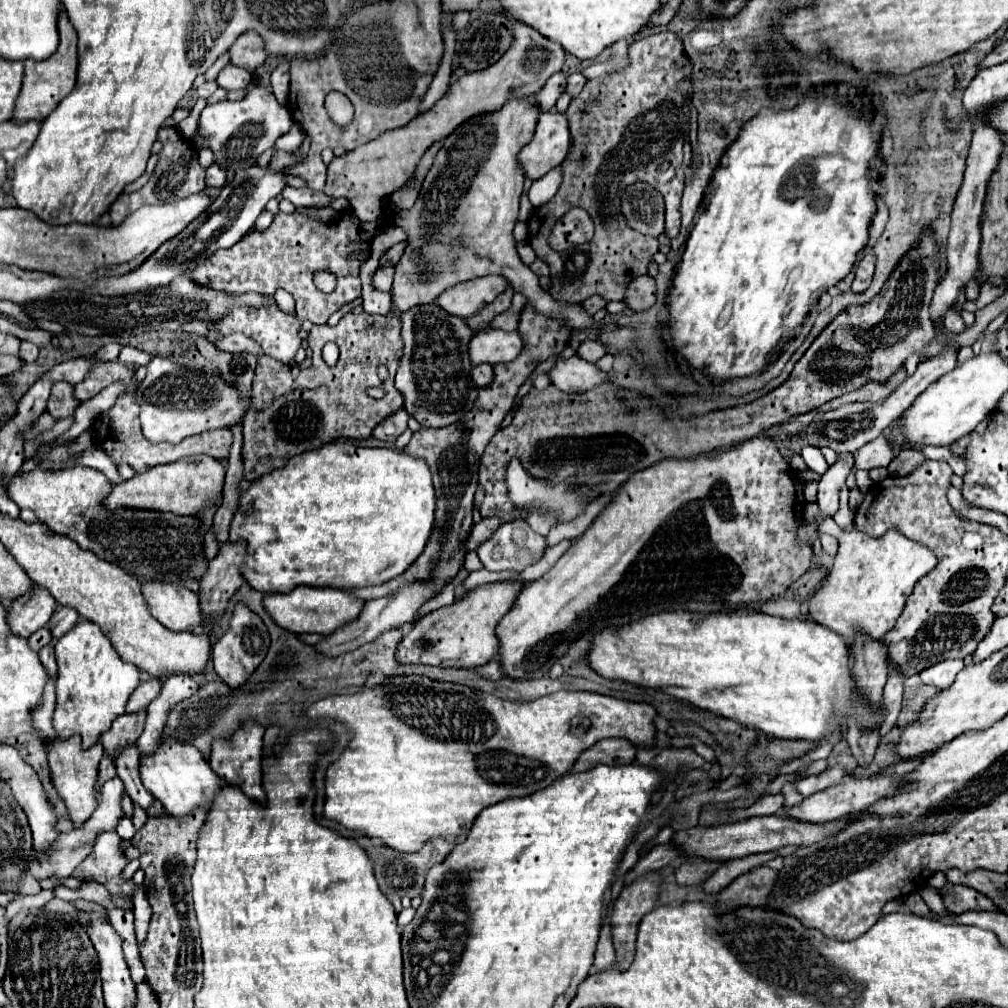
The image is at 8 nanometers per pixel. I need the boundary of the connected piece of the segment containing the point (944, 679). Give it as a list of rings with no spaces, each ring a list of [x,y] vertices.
[[[941,661],[919,673],[921,681],[927,685],[935,685],[937,689],[945,689],[955,681],[955,675],[965,667],[963,661]]]

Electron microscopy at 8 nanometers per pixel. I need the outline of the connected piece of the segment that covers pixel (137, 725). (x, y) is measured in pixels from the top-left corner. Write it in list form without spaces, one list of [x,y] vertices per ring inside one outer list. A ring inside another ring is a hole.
[[[145,709],[131,713],[131,715],[121,715],[113,721],[111,729],[103,733],[103,737],[99,739],[99,743],[103,745],[105,753],[113,759],[117,757],[117,749],[121,749],[121,745],[135,745],[137,737],[143,733],[143,725],[145,725]]]

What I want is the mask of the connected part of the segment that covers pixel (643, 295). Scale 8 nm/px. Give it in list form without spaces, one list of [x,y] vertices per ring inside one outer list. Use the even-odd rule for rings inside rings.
[[[641,275],[633,279],[625,291],[625,305],[631,311],[645,311],[655,303],[655,279],[649,275]]]

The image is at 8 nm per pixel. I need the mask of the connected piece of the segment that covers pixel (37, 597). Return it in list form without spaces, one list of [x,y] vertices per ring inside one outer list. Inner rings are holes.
[[[35,587],[29,595],[19,597],[9,607],[9,627],[17,637],[29,637],[45,627],[57,609],[57,601],[43,587]]]

